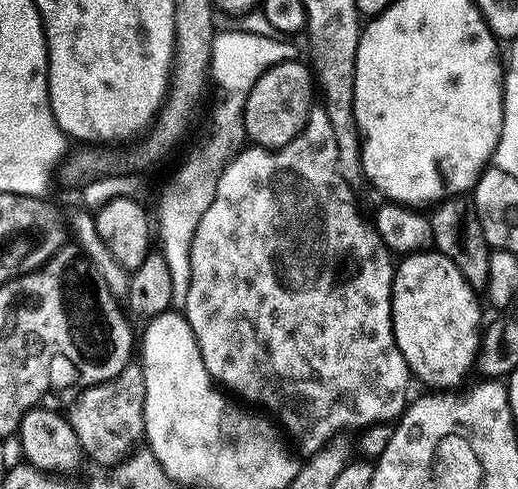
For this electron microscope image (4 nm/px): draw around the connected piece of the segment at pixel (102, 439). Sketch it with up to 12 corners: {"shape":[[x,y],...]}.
{"shape":[[128,363],[84,389],[69,420],[96,466],[145,437],[145,375]]}

